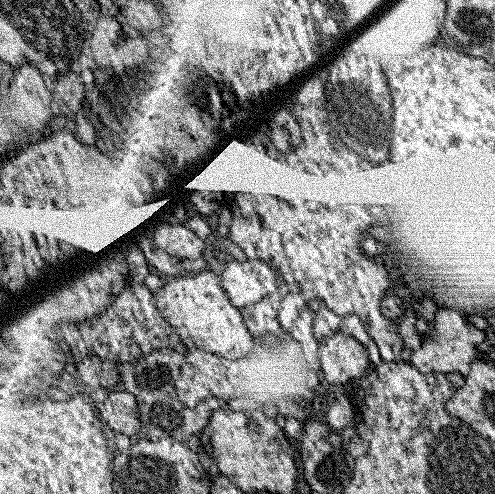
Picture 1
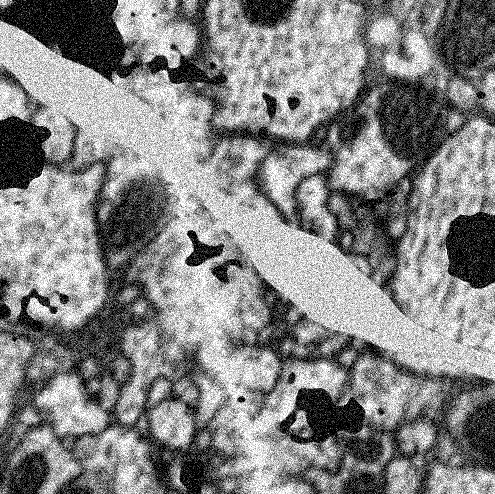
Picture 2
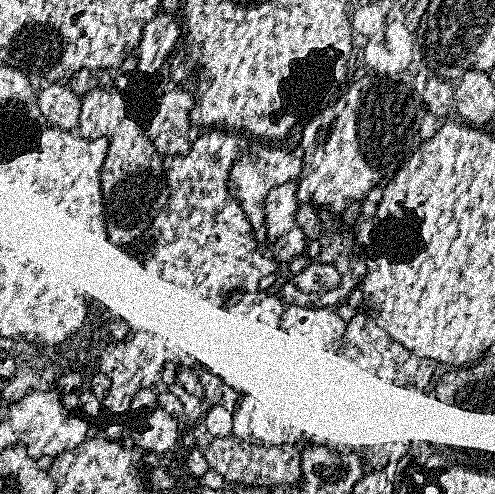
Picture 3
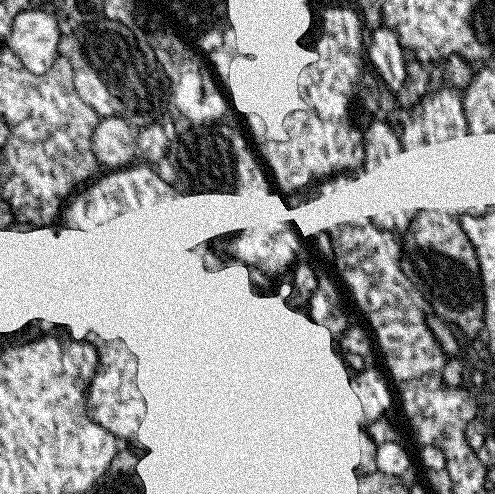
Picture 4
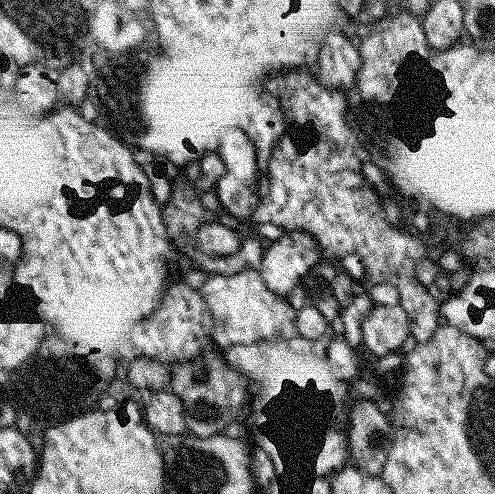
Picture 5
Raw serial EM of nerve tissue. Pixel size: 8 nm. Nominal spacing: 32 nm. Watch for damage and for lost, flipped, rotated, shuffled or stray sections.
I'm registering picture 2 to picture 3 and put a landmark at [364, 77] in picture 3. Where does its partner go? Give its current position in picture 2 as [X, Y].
[383, 84]

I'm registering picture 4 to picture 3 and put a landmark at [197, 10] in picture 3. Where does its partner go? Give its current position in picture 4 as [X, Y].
[350, 35]

